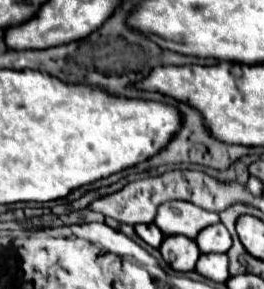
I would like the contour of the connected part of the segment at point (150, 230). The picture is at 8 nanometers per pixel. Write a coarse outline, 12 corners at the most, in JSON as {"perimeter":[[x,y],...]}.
{"perimeter":[[138,224],[138,234],[146,244],[160,246],[164,234],[156,224]]}

